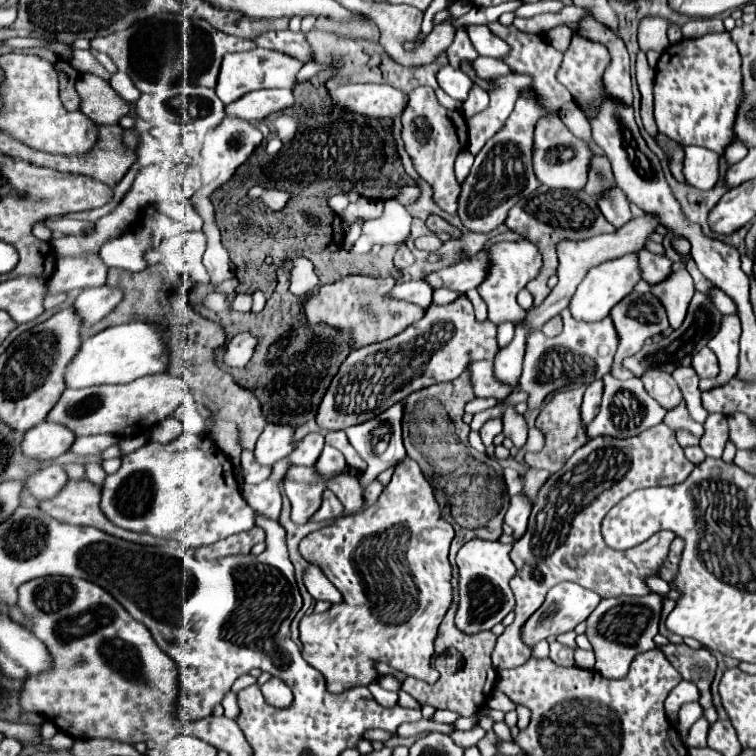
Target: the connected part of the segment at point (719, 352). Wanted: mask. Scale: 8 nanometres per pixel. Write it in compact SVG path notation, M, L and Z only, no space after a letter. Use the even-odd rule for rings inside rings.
M724 316L718 334L708 342L708 348L712 348L714 354L718 356L720 372L716 378L700 380L700 392L708 392L708 390L724 386L738 372L738 352L740 352L738 340L740 340L740 334L742 334L740 318L738 316Z

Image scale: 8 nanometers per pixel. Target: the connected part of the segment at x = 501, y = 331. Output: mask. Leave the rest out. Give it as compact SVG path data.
M506 322L506 324L497 327L497 341L500 348L508 346L508 344L512 342L512 338L514 338L514 326L510 326L510 324Z

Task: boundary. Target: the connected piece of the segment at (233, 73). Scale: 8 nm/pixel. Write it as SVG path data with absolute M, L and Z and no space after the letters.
M256 47L246 52L227 53L222 60L216 94L218 94L218 98L222 98L224 104L230 104L230 102L242 98L244 94L248 94L252 90L260 90L260 88L294 88L296 74L300 72L302 66L304 66L304 62L300 62L300 60L296 60L296 58L284 54L284 52L265 48Z

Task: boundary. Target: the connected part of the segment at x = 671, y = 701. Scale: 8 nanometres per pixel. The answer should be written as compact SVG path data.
M682 680L668 695L664 707L668 718L674 723L678 720L680 708L690 702L698 701L700 692L694 682Z

